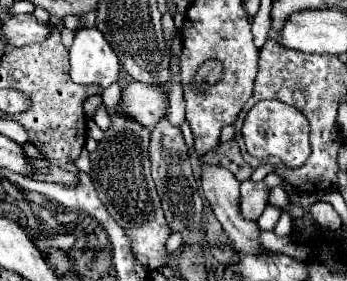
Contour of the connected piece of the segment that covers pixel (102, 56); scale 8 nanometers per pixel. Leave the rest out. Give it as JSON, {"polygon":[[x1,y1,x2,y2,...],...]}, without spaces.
{"polygon":[[95,28,77,30,71,54,71,80,77,84,95,84,109,88,119,78,119,58]]}

